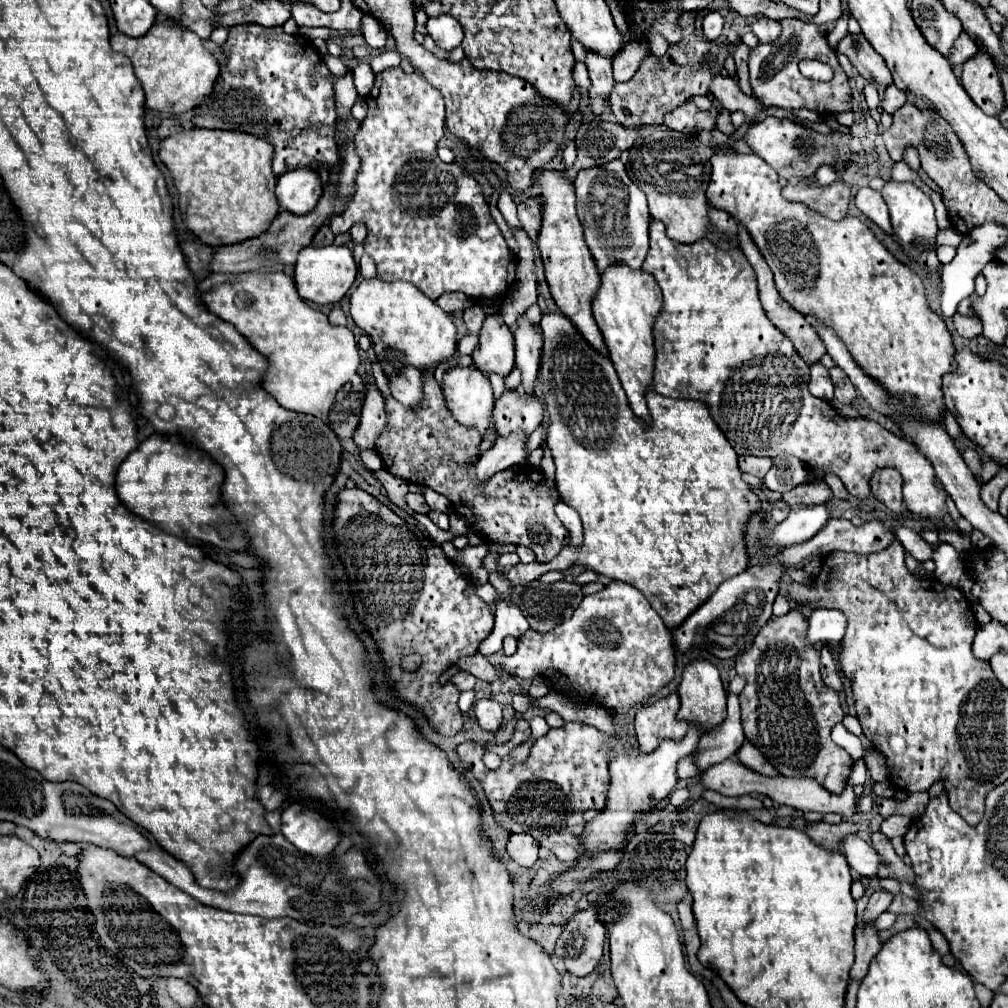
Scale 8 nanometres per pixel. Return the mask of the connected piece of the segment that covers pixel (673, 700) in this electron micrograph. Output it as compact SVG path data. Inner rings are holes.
M673 692L653 704L637 708L635 734L643 752L653 752L663 738L681 738L687 732L687 722L677 720L679 696Z

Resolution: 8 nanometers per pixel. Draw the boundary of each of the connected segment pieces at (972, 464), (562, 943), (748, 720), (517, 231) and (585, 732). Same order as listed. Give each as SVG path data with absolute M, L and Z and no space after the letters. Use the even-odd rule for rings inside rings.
M965 448L965 450L961 452L961 456L963 456L965 464L969 466L969 470L971 470L975 476L977 476L977 474L981 474L983 462L981 462L981 456L979 456L979 452L977 452L977 450L973 450L973 448Z
M589 908L575 912L565 924L553 956L559 960L561 968L581 978L597 968L603 956L603 942L605 926L599 922L597 910Z
M791 610L781 618L771 618L761 632L757 634L753 646L737 656L735 670L739 676L747 680L743 692L739 694L741 700L741 720L747 740L783 774L789 778L813 778L825 790L833 794L841 794L847 782L847 776L853 766L853 758L831 740L831 726L843 720L843 710L839 706L839 694L831 690L821 674L819 674L819 650L823 644L811 646L805 640L807 622L799 610Z
M511 228L513 238L519 244L517 254L517 280L511 288L511 294L505 296L501 304L501 316L509 326L515 326L517 318L537 302L537 276L533 264L533 242L521 228Z
M519 718L515 722L513 736L507 742L487 746L463 742L457 748L457 754L465 762L465 768L471 770L481 782L495 812L495 820L501 826L505 826L509 832L531 834L539 842L539 846L553 852L559 862L573 866L581 858L581 838L587 824L583 814L589 808L603 808L603 800L611 784L607 770L607 735L589 724L565 722L561 728L551 728L545 736L533 742L531 756L525 764L511 764L507 760L509 748L519 744L521 740L527 740L529 736L529 722L525 718ZM555 746L559 746L559 754L545 752L555 750ZM487 750L503 758L497 770L489 770L483 764L481 758Z

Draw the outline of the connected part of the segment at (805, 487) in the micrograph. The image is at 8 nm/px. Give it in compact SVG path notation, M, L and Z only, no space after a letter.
M805 482L795 486L789 492L781 494L781 500L787 502L791 508L793 506L805 506L805 504L821 504L821 502L829 502L833 498L833 492L829 490L829 486L825 482Z

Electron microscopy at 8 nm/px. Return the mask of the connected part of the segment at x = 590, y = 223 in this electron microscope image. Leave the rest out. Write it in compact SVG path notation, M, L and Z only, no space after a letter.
M617 158L601 168L583 168L575 178L577 192L577 216L585 226L585 242L593 252L593 258L599 266L599 272L605 270L605 264L617 260L619 256L627 264L643 264L649 250L649 212L645 194L631 182L627 176L625 164Z

